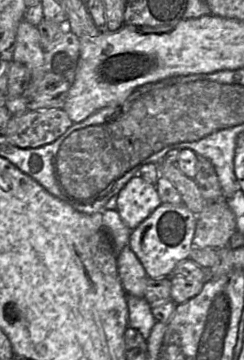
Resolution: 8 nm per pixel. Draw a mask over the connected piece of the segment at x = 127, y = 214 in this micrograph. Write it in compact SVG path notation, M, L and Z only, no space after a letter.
M139 175L133 176L116 197L116 210L131 230L134 230L161 204L156 186Z

